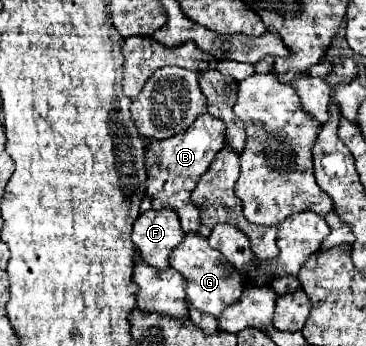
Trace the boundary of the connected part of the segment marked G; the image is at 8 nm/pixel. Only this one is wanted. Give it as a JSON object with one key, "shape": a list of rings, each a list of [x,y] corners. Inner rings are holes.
{"shape":[[[197,232],[185,234],[185,238],[179,242],[179,246],[169,254],[169,264],[171,264],[171,268],[175,268],[177,272],[183,274],[183,278],[187,282],[187,288],[185,288],[187,302],[191,306],[199,308],[201,312],[217,316],[221,310],[235,304],[243,292],[241,274],[223,258],[223,254],[219,254],[219,250],[209,246],[207,238],[199,236]]]}

